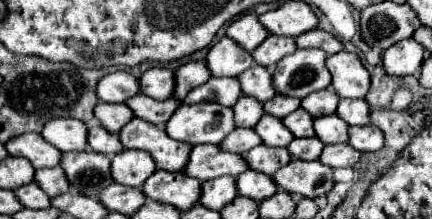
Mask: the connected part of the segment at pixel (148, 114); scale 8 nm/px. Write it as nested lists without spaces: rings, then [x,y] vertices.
[[[141,93],[141,95],[135,95],[133,99],[129,99],[127,105],[133,109],[135,117],[145,119],[145,121],[149,121],[153,125],[165,125],[181,103],[177,99],[157,101],[157,99],[151,99],[151,97]]]

